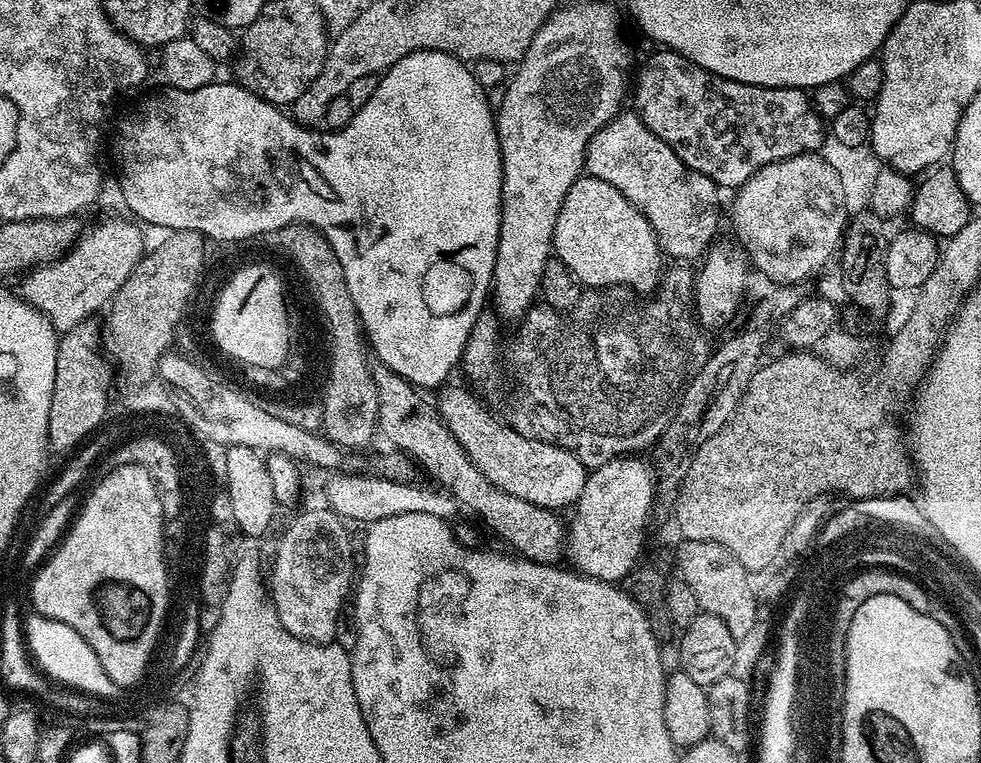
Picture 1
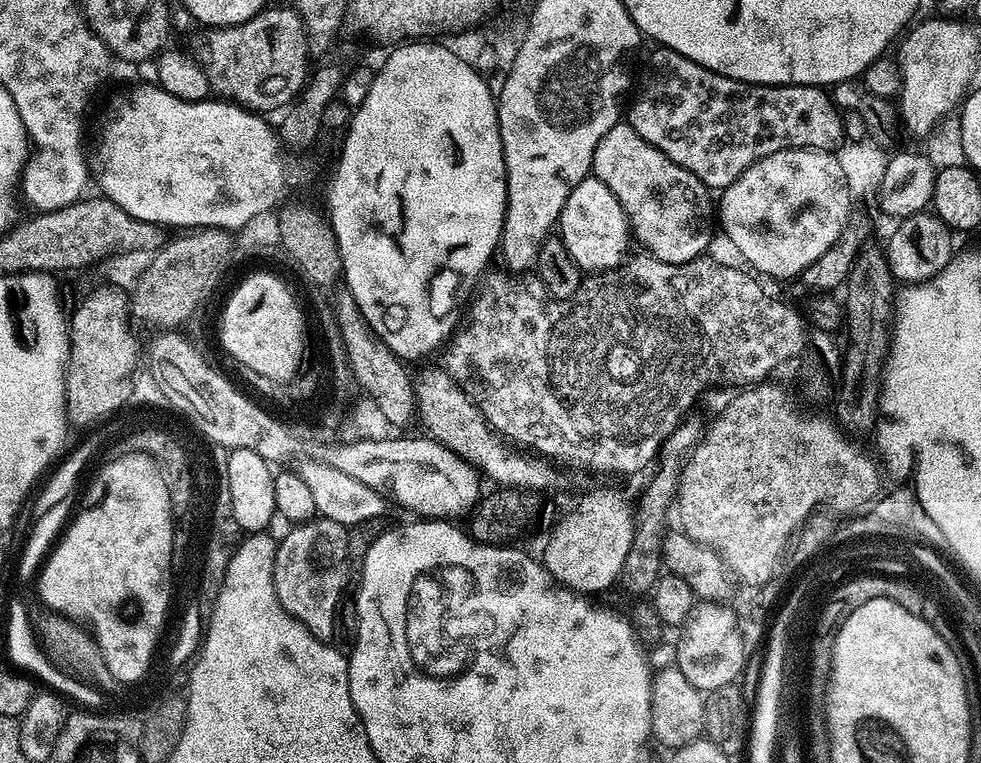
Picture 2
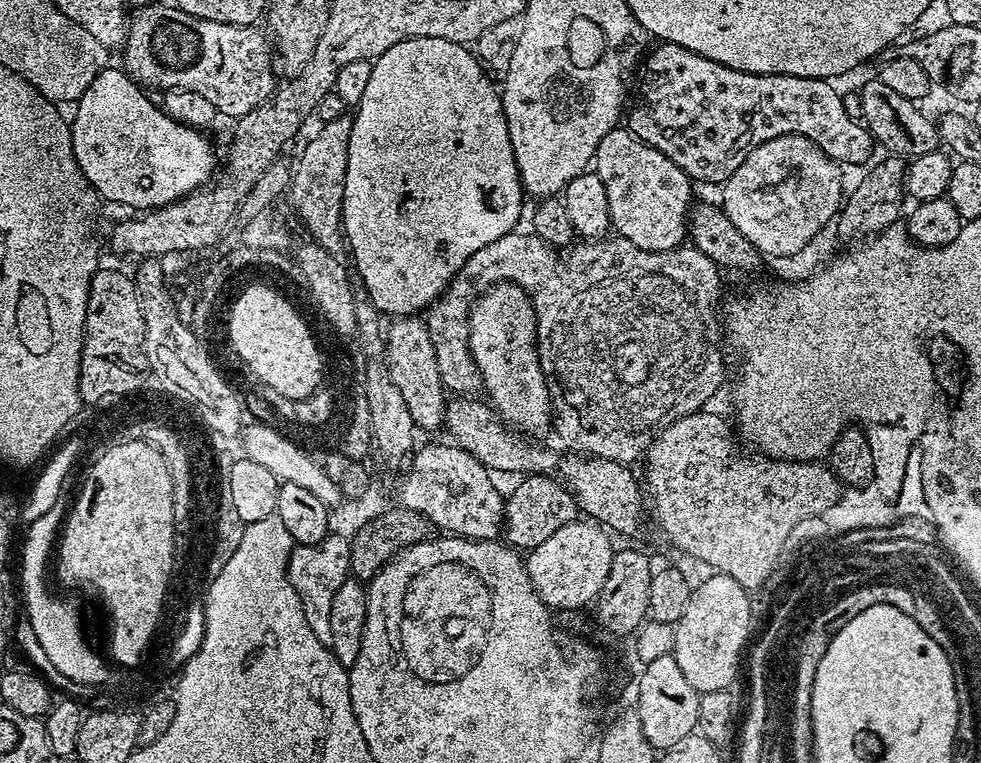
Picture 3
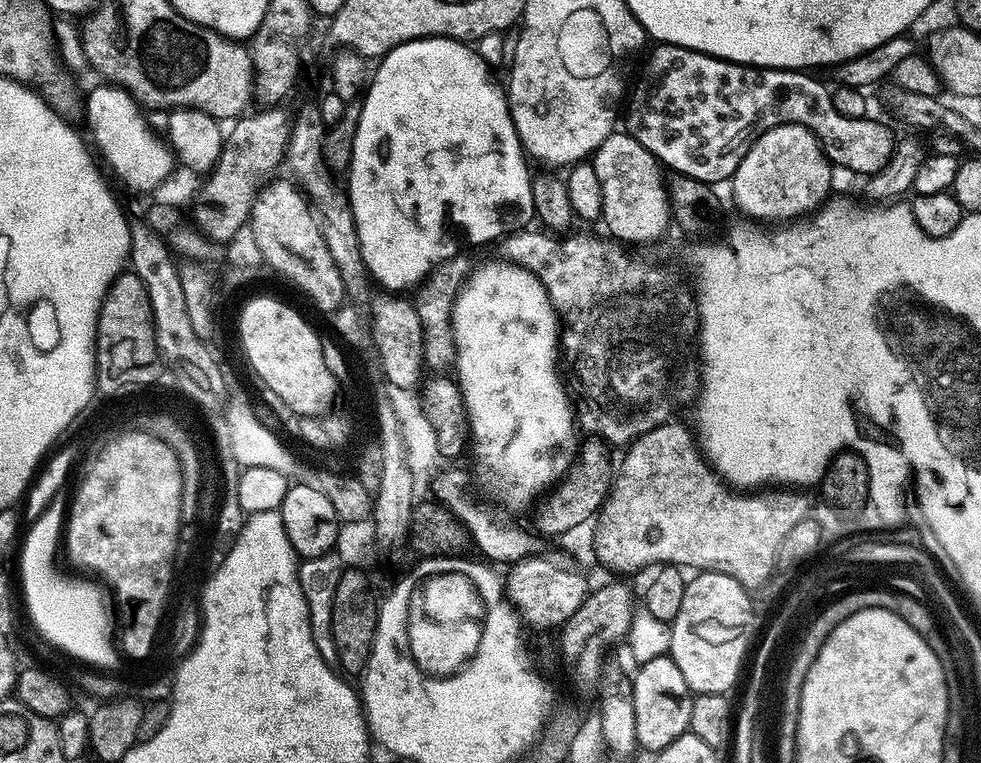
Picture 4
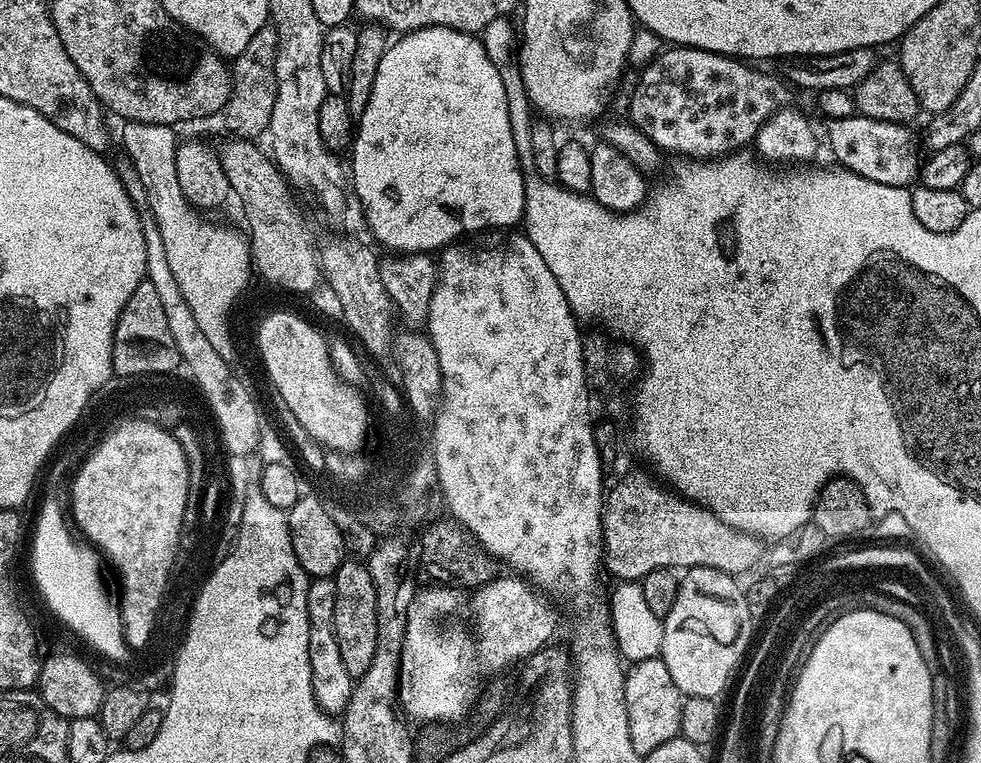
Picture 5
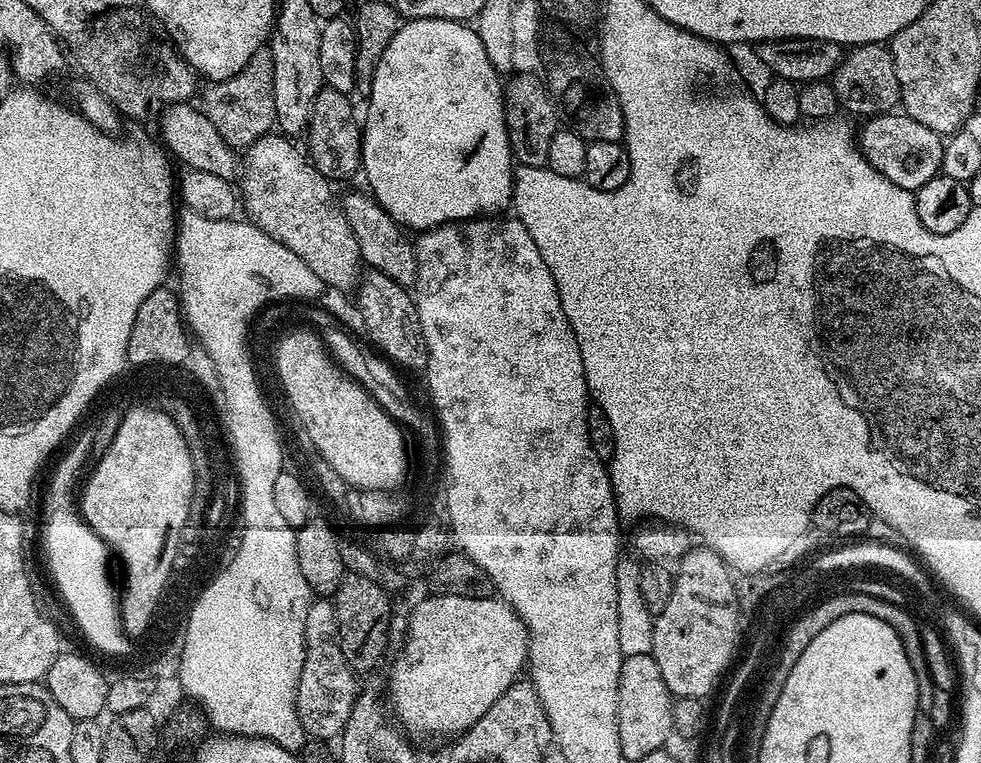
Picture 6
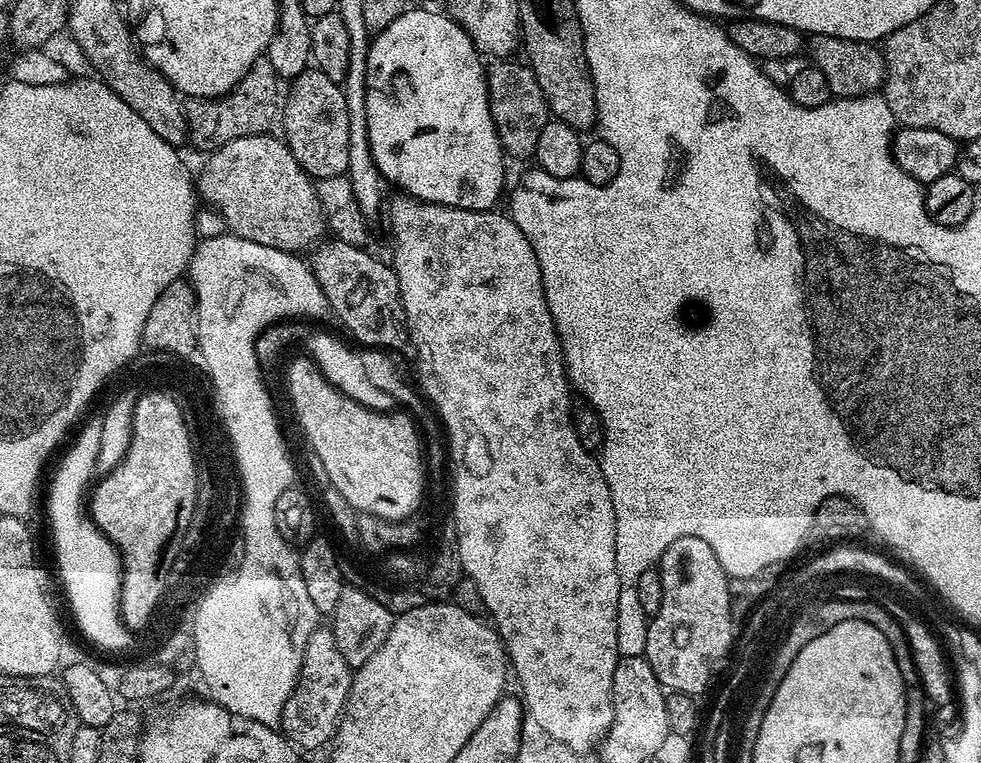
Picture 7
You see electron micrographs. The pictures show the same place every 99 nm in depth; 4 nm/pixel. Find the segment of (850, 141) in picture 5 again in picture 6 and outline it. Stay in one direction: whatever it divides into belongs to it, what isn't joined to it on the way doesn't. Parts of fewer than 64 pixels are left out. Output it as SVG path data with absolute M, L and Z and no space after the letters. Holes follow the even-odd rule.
M903 114L875 115L863 121L864 129L858 132L860 152L878 174L890 178L894 186L902 186L916 193L930 178L940 175L944 140L934 130L914 122L914 118Z

